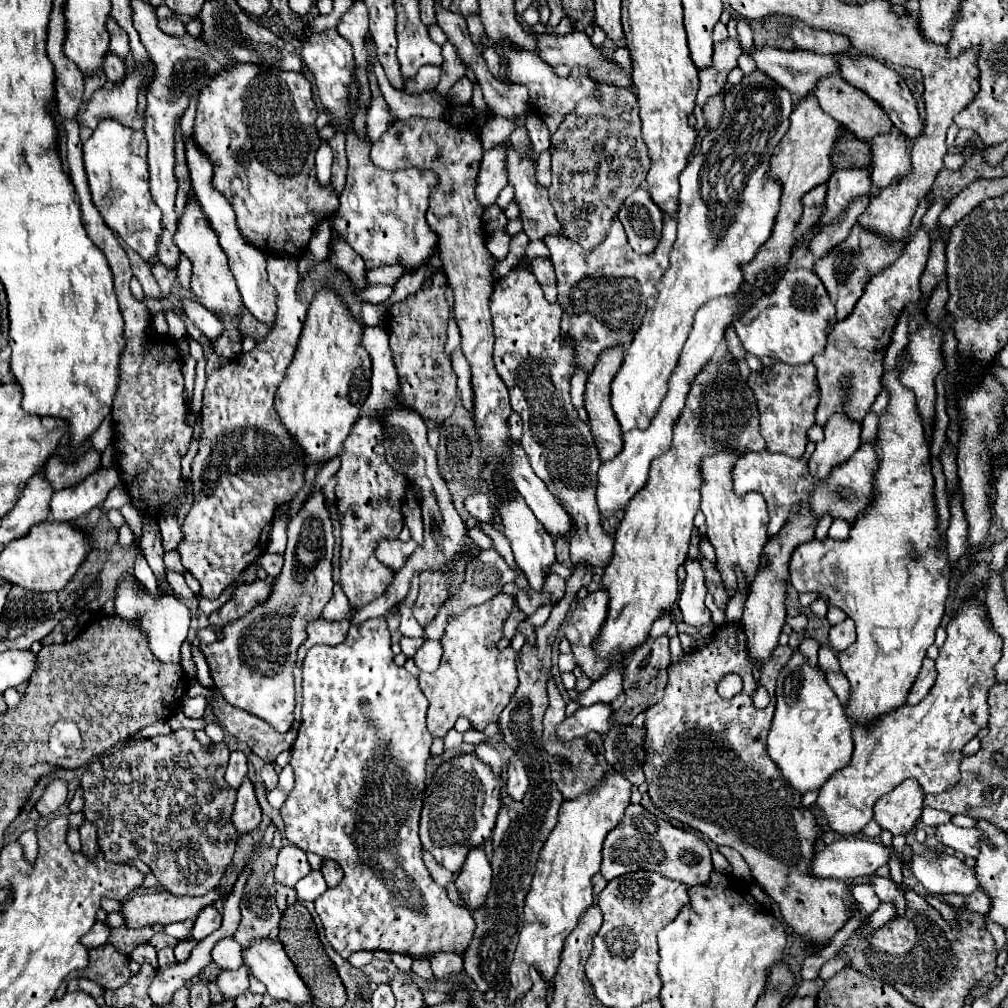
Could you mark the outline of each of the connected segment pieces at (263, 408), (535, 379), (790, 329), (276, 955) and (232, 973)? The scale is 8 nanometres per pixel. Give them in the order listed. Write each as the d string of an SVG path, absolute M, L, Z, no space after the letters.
M269 256L267 274L269 274L269 282L277 288L277 294L279 294L279 302L277 302L279 312L277 312L275 328L251 352L237 356L229 364L209 374L203 390L203 434L199 440L199 450L191 464L193 506L183 522L185 538L179 544L179 554L185 570L199 580L201 584L199 594L209 600L219 598L221 592L265 552L273 516L281 504L289 502L299 492L299 488L303 486L303 474L307 468L303 462L305 454L301 446L281 424L273 408L277 380L283 380L285 370L293 360L299 334L305 322L305 312L307 312L307 306L299 302L295 296L295 288L299 280L297 260L285 258L285 256Z
M543 240L529 242L526 247L525 258L518 266L515 266L505 278L497 280L493 286L493 294L489 300L489 310L493 316L493 330L495 330L495 350L493 350L493 362L497 368L497 374L509 388L511 396L511 408L523 418L523 436L521 446L527 452L527 458L531 462L533 472L545 482L549 492L553 492L561 506L571 514L573 530L571 530L571 562L585 562L591 566L607 566L613 554L613 538L609 538L599 522L599 508L597 508L597 470L603 464L599 458L599 450L595 446L593 434L585 422L577 416L577 410L571 404L569 398L569 380L575 372L575 360L573 360L573 348L567 342L573 342L569 336L563 338L561 334L561 316L563 308L561 304L549 304L543 296L543 290L535 278L535 274L529 270L529 262L535 257L550 257L550 252Z
M793 268L785 272L773 294L759 298L751 310L733 322L733 326L749 354L757 358L771 356L779 362L797 366L825 352L829 330L835 324L835 312L819 276L813 270Z
M257 940L253 948L243 952L243 962L249 966L251 974L265 984L267 994L273 1000L285 1000L295 1006L313 1002L309 988L279 942Z
M243 964L237 970L223 970L215 984L219 986L219 990L223 992L225 998L237 998L241 992L245 992L249 988L249 980L247 980L247 966Z

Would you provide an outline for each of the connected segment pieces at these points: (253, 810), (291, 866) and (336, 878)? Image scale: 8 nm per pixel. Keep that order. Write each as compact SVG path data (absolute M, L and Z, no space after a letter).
M249 778L243 780L243 784L237 790L237 800L233 806L233 824L239 832L253 832L261 822L259 804L255 798L255 790Z
M285 844L279 850L277 864L275 864L275 880L279 884L285 884L285 886L293 888L309 872L311 872L311 866L307 862L305 850L301 850L293 844Z
M325 860L321 872L323 872L323 876L325 876L327 886L331 886L331 888L337 886L337 884L343 880L343 870L341 870L341 866L339 866L337 862L333 862L333 860Z

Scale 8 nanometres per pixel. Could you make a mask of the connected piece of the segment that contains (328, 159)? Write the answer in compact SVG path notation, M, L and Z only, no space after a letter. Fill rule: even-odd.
M323 142L317 150L317 156L315 156L315 164L317 164L317 178L321 184L329 184L329 178L331 178L331 164L333 164L333 154L331 154L331 148Z

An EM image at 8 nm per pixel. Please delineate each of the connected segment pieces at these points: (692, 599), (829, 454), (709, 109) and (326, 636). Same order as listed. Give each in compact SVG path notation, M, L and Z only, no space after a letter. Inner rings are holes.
M687 558L685 570L687 570L687 578L683 582L681 596L679 596L679 608L681 608L683 620L691 626L709 624L711 616L709 616L709 610L705 606L707 588L705 588L705 576L703 576L699 560Z
M833 414L823 430L825 438L809 458L809 474L819 482L825 482L831 470L849 460L861 444L861 424L851 422L847 416Z
M717 94L717 96L711 96L709 100L707 100L707 104L703 106L703 116L705 116L705 126L707 126L707 130L711 132L711 130L715 130L719 124L721 124L721 120L723 120L723 96L721 94Z
M313 620L307 626L307 640L305 644L299 646L297 650L297 660L303 662L307 650L315 644L327 644L327 646L337 646L345 640L349 630L349 620L341 620L341 622L331 622L331 620Z

